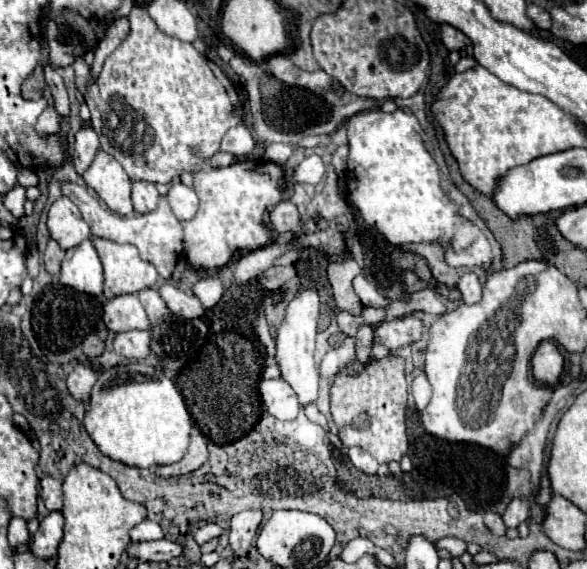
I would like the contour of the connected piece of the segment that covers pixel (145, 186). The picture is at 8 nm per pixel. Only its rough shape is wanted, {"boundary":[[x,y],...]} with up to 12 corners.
{"boundary":[[132,181],[136,213],[156,209],[160,193],[150,181]]}

